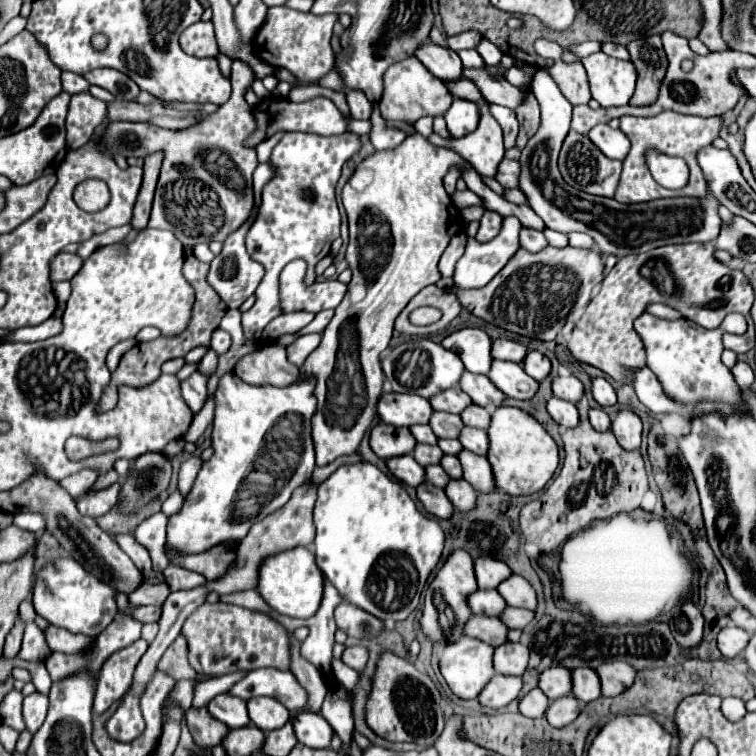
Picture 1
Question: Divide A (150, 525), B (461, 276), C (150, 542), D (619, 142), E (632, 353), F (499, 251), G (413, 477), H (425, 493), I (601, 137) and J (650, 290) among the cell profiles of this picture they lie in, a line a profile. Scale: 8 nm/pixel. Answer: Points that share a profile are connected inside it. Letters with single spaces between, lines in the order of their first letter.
A C
B F
D I
E J
G
H

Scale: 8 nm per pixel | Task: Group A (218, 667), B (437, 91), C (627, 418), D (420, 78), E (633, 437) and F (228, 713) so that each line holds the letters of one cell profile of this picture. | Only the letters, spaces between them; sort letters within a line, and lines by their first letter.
A
B D
C E
F

